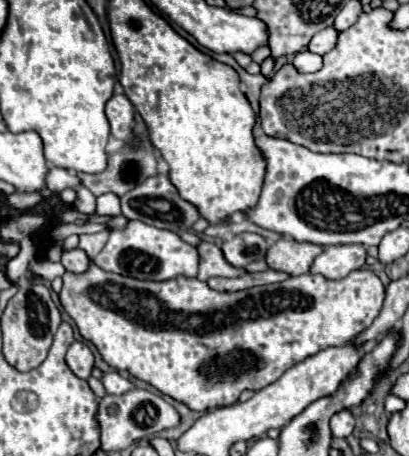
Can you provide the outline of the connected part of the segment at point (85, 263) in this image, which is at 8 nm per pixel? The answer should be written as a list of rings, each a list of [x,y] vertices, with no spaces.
[[[73,249],[73,251],[63,251],[61,263],[71,273],[85,273],[91,265],[91,259],[87,257],[87,253],[83,249]]]

